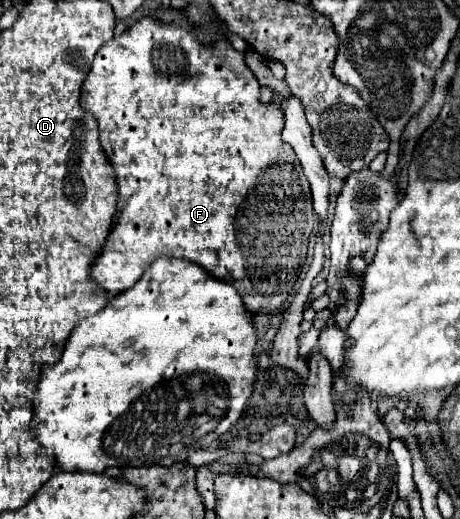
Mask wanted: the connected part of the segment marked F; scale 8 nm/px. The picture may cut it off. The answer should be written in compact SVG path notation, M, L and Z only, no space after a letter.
M141 17L135 25L131 25L123 35L113 37L111 41L103 43L99 53L95 55L95 61L91 65L91 71L87 73L87 79L81 87L81 105L89 113L95 115L99 123L101 133L101 147L115 167L117 173L117 185L119 185L119 201L117 201L117 215L115 225L109 233L107 245L103 247L103 253L97 257L95 265L91 267L91 279L97 285L103 285L109 293L113 291L125 291L133 287L139 277L143 275L145 267L153 263L161 253L167 253L171 257L185 257L215 277L221 277L223 281L233 283L233 287L243 297L245 307L257 315L259 311L275 311L283 307L293 291L293 285L299 277L301 267L307 259L307 245L309 237L315 227L315 213L313 213L313 201L311 201L311 189L309 181L299 165L299 159L291 145L283 143L281 129L283 129L283 109L279 103L263 103L259 99L259 83L251 69L245 65L245 55L235 51L227 39L217 39L211 45L203 45L197 39L195 29L187 29L173 23L163 23L155 17Z

